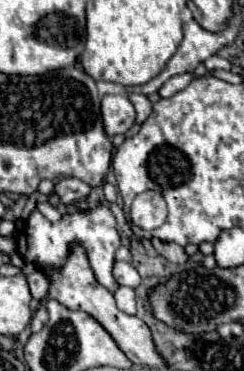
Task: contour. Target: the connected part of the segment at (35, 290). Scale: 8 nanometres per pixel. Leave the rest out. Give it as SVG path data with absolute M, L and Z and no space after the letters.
M34 271L26 279L28 279L28 287L30 287L30 293L32 293L34 299L40 301L48 295L48 279L42 271Z

